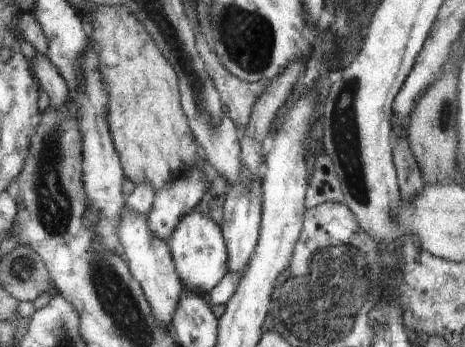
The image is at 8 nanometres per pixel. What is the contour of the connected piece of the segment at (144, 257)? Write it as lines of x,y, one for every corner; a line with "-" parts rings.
126,207
119,223
119,238
128,269
140,284
153,315
161,326
169,328
186,289
178,277
168,244
150,231
146,216
139,216

